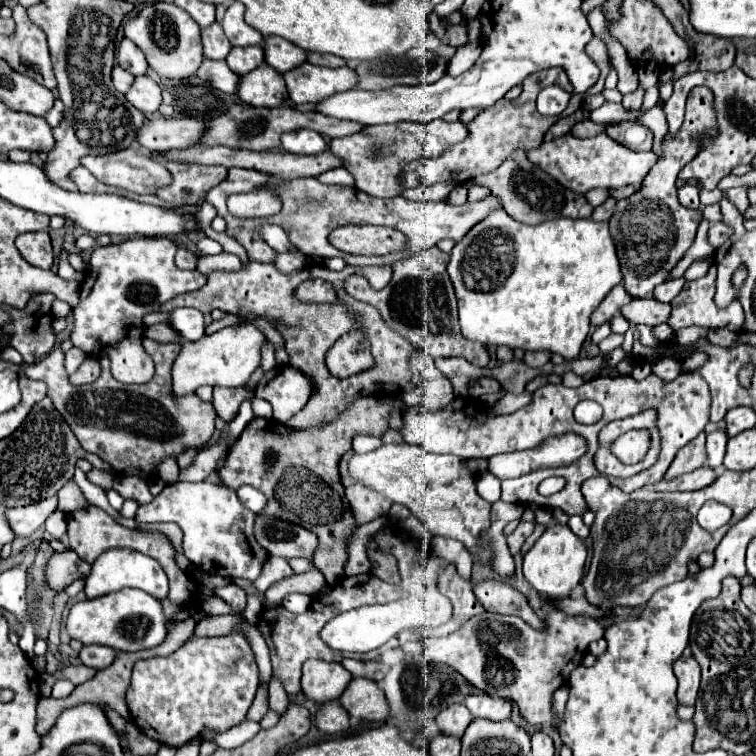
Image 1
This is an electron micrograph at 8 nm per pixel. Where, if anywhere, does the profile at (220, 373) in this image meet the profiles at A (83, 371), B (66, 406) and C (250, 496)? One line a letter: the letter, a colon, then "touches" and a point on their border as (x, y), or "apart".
A: apart
B: touches (171, 376)
C: apart

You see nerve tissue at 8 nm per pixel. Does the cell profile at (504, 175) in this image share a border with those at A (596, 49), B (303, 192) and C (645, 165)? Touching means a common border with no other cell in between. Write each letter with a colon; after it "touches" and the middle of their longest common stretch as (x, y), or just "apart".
A: touches (501, 163)
B: touches (497, 199)
C: touches (552, 176)

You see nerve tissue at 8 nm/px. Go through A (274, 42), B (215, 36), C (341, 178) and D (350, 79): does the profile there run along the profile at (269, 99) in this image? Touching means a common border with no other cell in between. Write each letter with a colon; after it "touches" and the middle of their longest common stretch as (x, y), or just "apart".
A: touches (273, 68)
B: apart
C: apart
D: touches (285, 87)

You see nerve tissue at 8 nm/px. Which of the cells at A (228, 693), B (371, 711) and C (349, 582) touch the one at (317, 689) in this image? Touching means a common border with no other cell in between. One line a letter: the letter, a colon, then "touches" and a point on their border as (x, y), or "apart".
A: apart
B: touches (345, 687)
C: touches (302, 666)

